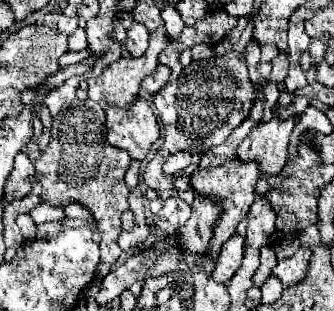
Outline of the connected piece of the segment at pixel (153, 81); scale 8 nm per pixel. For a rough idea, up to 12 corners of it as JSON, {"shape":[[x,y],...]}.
{"shape":[[159,65],[143,79],[141,87],[155,95],[167,85],[171,69]]}

